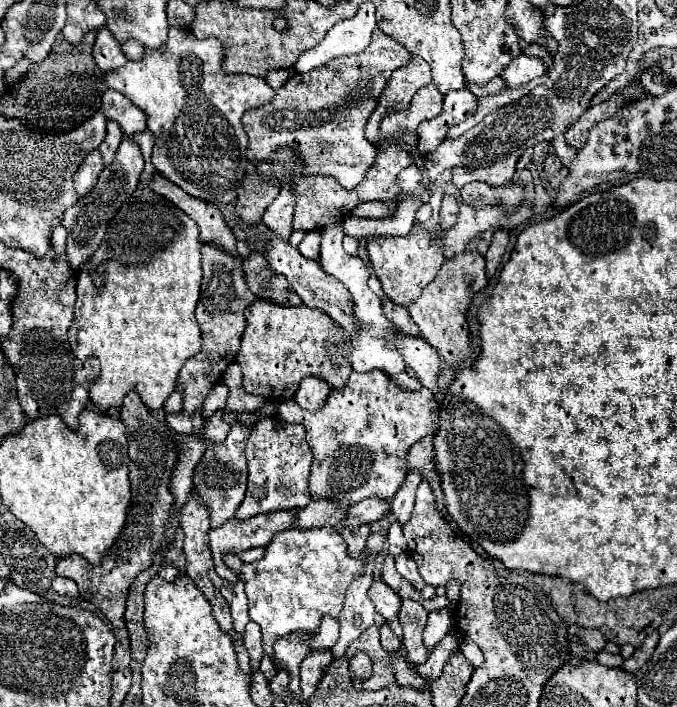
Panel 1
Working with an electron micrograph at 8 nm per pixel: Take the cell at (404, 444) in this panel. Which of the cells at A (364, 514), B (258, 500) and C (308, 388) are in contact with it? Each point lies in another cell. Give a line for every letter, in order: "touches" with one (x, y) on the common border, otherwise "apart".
A: touches (369, 497)
B: touches (307, 444)
C: touches (312, 410)

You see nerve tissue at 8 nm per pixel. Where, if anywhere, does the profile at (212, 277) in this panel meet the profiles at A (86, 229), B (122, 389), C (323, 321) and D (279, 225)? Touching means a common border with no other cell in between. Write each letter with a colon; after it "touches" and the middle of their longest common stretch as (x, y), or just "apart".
A: apart
B: touches (195, 317)
C: touches (243, 329)
D: apart

